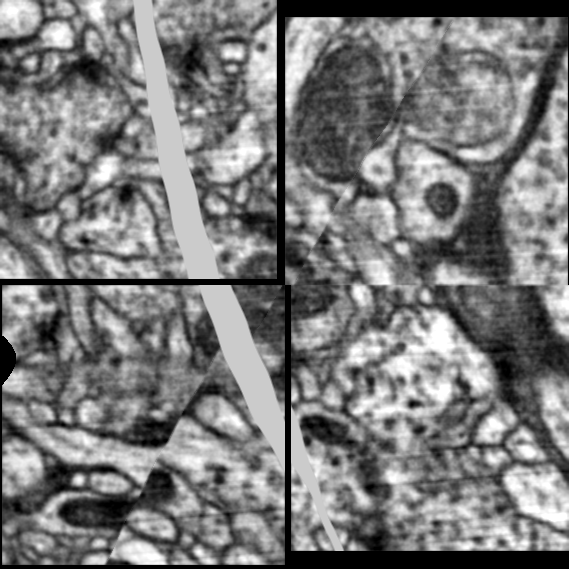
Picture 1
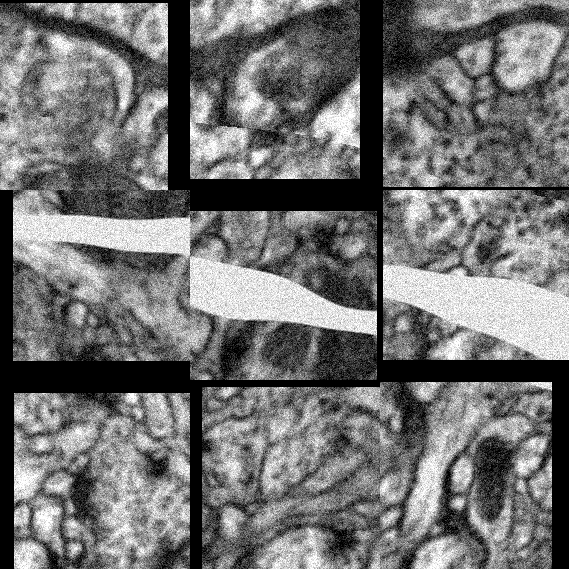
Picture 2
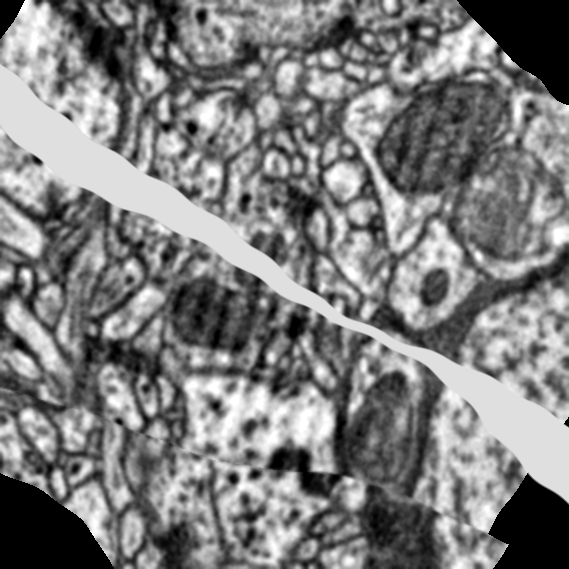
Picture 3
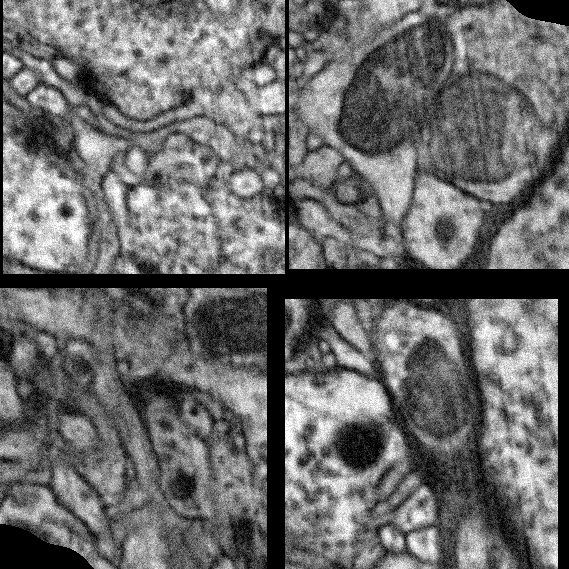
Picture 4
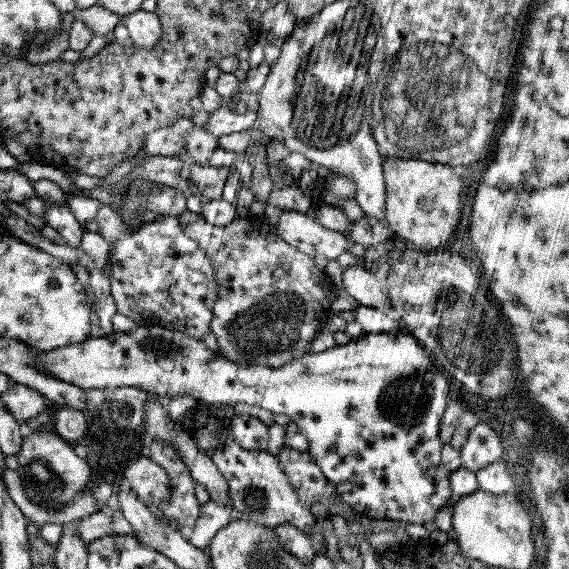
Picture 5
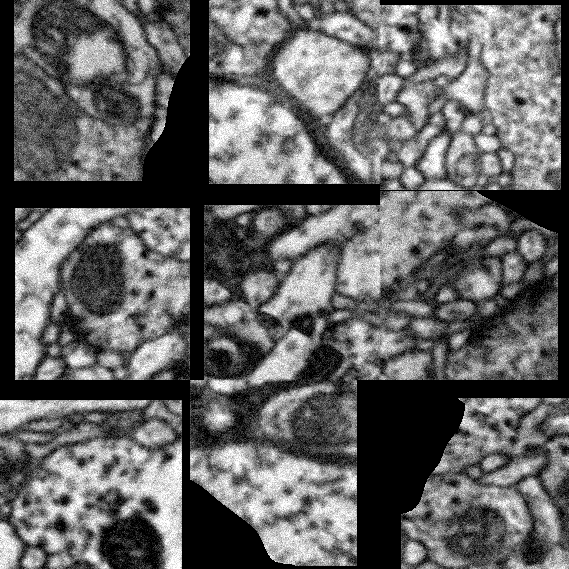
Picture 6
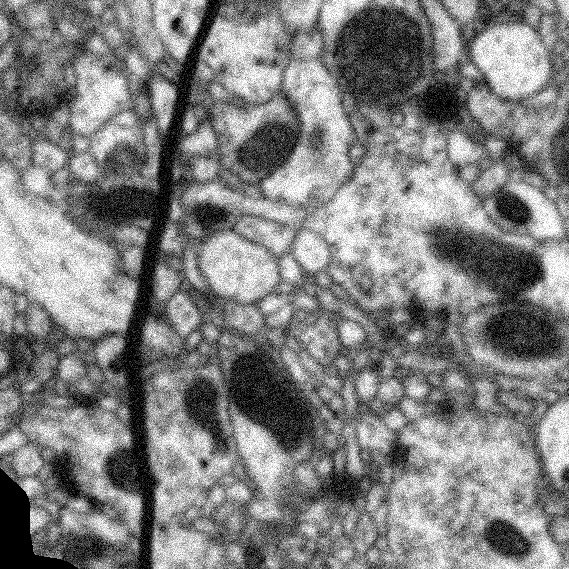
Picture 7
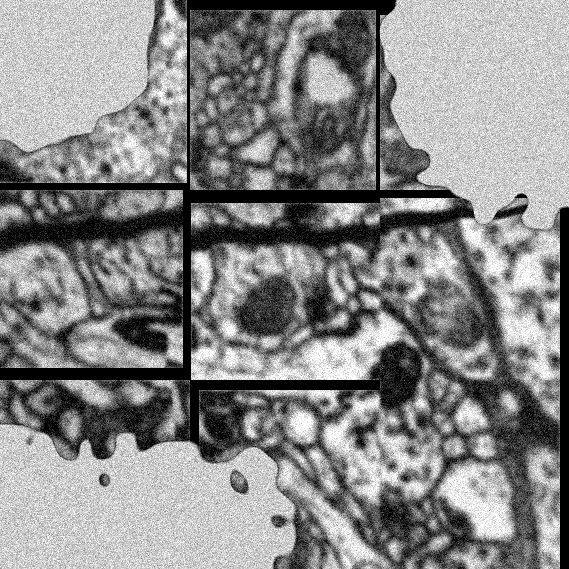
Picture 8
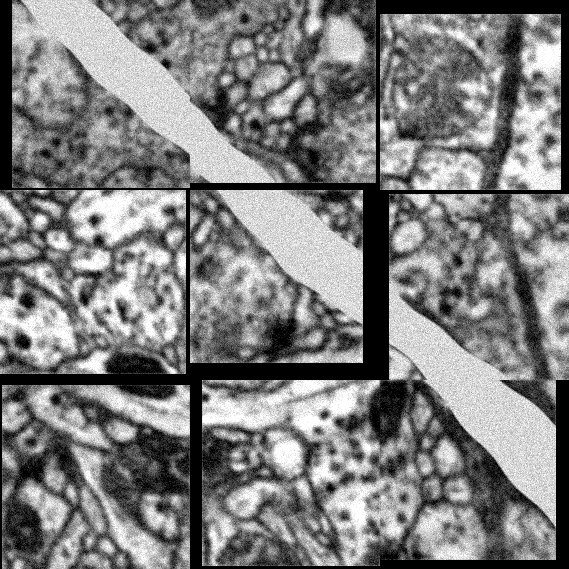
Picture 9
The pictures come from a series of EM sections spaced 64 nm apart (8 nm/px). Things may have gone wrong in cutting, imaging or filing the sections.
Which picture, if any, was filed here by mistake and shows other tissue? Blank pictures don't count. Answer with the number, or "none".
7

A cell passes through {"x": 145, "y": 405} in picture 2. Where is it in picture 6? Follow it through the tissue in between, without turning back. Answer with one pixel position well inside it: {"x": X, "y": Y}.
{"x": 462, "y": 163}

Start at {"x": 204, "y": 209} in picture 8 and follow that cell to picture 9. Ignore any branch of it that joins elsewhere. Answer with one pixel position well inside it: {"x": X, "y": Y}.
{"x": 120, "y": 202}

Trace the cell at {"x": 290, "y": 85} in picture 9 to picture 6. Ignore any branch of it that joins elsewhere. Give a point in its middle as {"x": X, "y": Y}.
{"x": 431, "y": 164}

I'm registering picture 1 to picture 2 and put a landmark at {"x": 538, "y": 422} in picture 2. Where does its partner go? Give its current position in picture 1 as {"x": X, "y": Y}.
{"x": 193, "y": 530}

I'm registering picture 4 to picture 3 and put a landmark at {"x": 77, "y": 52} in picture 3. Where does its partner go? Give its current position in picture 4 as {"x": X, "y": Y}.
{"x": 22, "y": 149}

